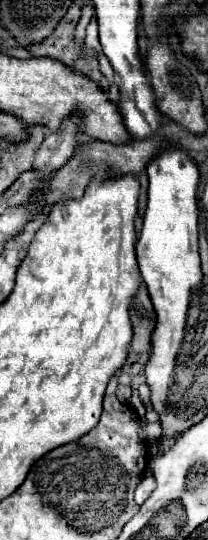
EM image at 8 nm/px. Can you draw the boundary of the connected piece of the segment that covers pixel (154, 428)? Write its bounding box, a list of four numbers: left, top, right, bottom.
[139,422,162,441]

